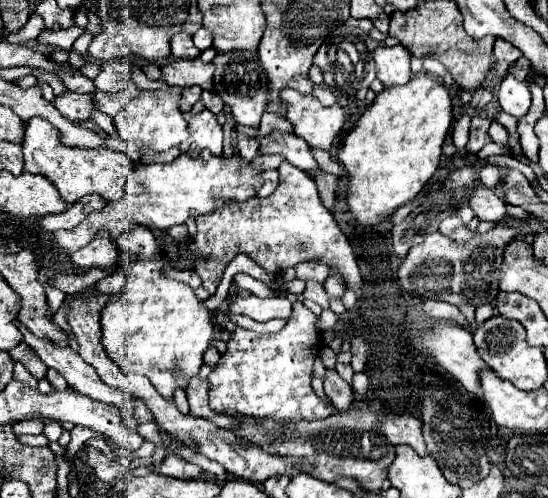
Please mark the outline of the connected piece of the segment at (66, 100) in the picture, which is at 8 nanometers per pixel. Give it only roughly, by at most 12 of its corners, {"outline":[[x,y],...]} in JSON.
{"outline":[[66,90],[54,106],[70,120],[88,120],[92,96]]}

